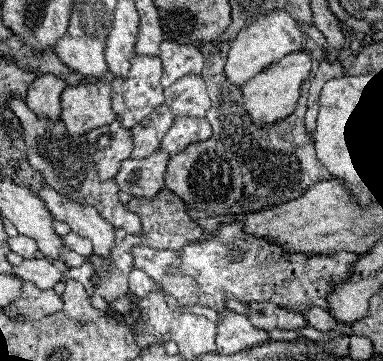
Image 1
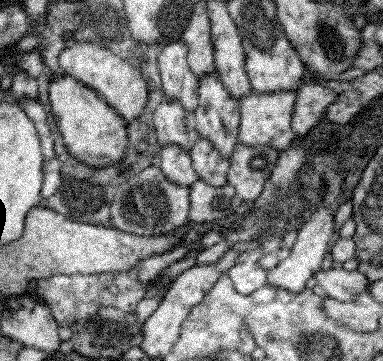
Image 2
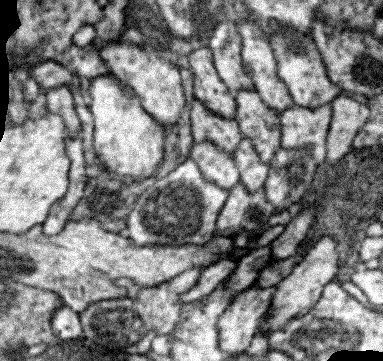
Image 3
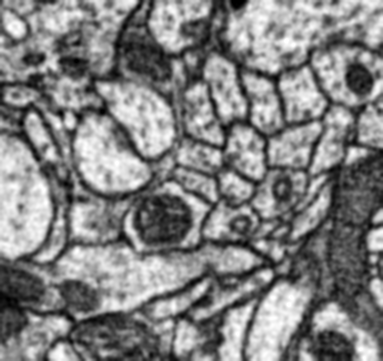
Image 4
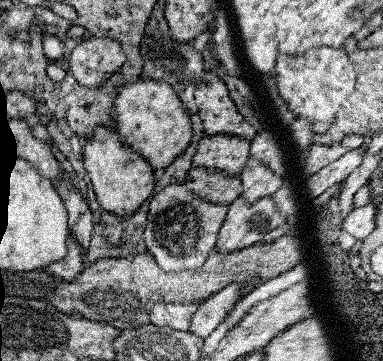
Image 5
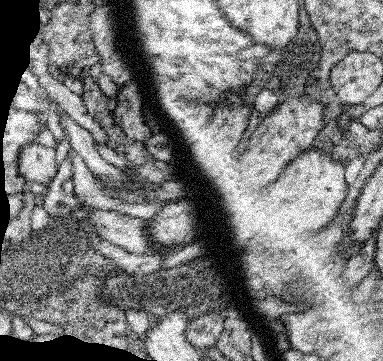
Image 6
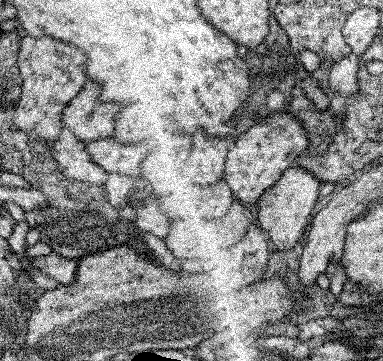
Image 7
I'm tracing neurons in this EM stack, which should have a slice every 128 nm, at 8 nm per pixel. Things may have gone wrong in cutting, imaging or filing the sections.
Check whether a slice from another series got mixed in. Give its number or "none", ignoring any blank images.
none

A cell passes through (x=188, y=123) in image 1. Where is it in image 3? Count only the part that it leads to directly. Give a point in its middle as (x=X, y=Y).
(x=216, y=166)

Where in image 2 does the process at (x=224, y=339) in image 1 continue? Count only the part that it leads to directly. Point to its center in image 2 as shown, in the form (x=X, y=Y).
(x=161, y=331)

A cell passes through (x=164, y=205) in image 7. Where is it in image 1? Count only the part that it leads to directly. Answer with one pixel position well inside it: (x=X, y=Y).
(x=147, y=134)

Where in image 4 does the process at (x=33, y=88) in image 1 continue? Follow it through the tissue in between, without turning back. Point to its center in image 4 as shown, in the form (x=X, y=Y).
(x=339, y=122)

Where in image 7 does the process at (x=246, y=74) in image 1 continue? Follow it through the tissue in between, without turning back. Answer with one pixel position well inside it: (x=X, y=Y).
(x=263, y=153)

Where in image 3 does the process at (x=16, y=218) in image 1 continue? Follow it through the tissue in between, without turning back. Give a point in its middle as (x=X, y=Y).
(x=296, y=297)

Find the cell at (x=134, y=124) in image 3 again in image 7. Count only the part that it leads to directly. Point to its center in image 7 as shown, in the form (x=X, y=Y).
(x=283, y=210)

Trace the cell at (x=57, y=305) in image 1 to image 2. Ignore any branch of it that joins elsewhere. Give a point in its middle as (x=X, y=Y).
(x=366, y=315)

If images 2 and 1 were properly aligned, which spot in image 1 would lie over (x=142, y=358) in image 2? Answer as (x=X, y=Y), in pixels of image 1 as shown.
(x=229, y=340)

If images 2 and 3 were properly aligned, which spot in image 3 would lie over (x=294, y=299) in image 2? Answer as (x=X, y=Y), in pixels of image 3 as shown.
(x=312, y=298)

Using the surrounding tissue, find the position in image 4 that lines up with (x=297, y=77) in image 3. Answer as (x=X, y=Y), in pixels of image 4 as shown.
(x=287, y=82)

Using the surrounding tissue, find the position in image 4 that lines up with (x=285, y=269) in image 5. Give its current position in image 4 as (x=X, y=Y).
(x=254, y=282)

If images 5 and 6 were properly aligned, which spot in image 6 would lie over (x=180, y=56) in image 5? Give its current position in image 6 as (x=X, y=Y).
(x=272, y=64)

